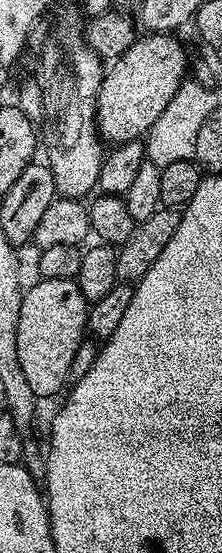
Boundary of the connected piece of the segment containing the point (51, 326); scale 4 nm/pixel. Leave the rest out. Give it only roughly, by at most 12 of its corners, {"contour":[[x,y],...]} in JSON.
{"contour":[[75,279],[35,281],[16,328],[35,399],[61,395],[87,337]]}

